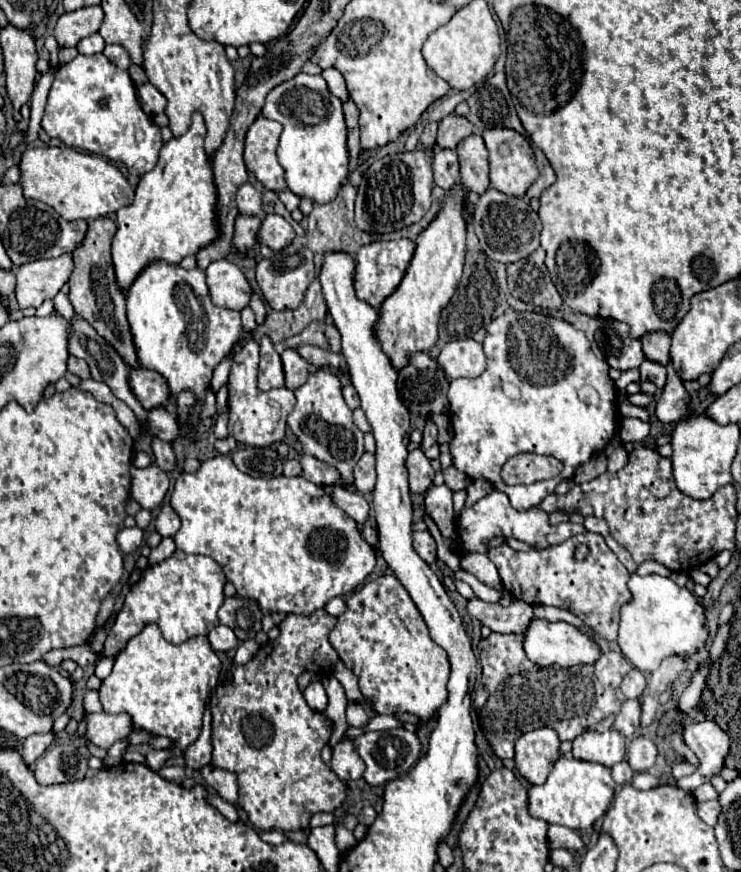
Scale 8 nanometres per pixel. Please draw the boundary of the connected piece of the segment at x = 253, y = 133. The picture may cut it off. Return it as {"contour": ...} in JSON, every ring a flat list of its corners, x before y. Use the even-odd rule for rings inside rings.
{"contour":[[259,116,245,138,245,166,255,178,273,192,281,192,287,188,283,178,283,168,277,162,275,148,279,142,283,126,265,116]]}

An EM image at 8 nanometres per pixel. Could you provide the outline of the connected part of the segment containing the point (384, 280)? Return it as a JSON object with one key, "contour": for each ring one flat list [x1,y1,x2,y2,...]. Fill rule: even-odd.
{"contour":[[399,238,399,240,377,240,371,244,361,246,357,252,357,266,355,266,355,292,357,298,369,302,373,308,379,308,381,302,399,286,405,268,413,256,415,242,409,238]]}

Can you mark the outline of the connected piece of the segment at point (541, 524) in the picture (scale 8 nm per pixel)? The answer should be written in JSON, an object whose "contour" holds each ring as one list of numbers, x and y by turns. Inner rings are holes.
{"contour":[[493,490,489,496,481,498,477,504,465,506,459,512,459,516,457,516,457,542,455,542,457,548,455,550,457,550,457,554,473,554,473,552,487,554,489,552,489,540,495,536,517,538,517,540,527,542,535,548,545,548,545,546,565,542,567,538,577,536,577,534,585,534,585,532,587,530,583,524,573,524,573,522,551,526,549,516,541,508,529,508,529,510,519,512,511,506,509,498,503,492],[459,526,461,526,461,532,459,532]]}

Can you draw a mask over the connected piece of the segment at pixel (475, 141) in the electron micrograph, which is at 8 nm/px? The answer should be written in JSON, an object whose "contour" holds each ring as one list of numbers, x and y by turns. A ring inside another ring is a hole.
{"contour":[[471,134,455,148,459,156,461,182,475,194,483,194,489,188,489,160,481,134]]}

